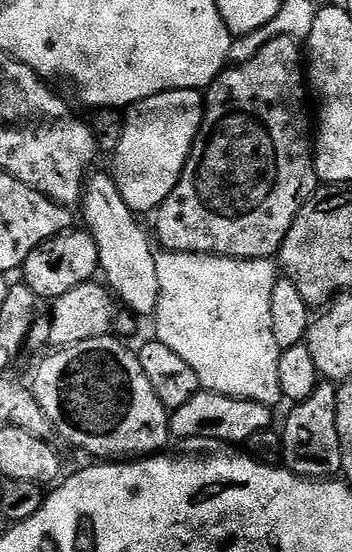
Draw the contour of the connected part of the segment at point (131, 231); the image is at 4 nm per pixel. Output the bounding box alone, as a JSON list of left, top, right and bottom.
[82,174,160,318]

